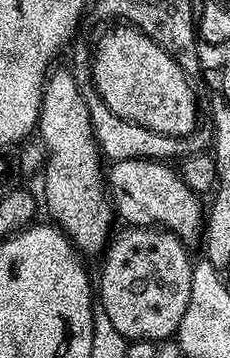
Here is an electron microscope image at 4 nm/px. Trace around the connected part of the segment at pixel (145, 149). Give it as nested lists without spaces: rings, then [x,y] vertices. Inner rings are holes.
[[[75,40],[73,42],[70,49],[70,52],[72,51],[70,55],[72,59],[70,70],[74,82],[77,84],[78,89],[82,93],[82,97],[88,105],[94,140],[97,142],[99,150],[105,158],[113,162],[132,158],[166,161],[170,159],[168,157],[175,157],[176,159],[195,152],[201,152],[207,148],[207,140],[205,143],[202,139],[196,139],[197,137],[180,138],[158,134],[138,124],[124,120],[110,111],[104,100],[101,99],[101,95],[97,93],[92,81],[93,48],[90,43],[88,45],[84,41],[77,41]]]

